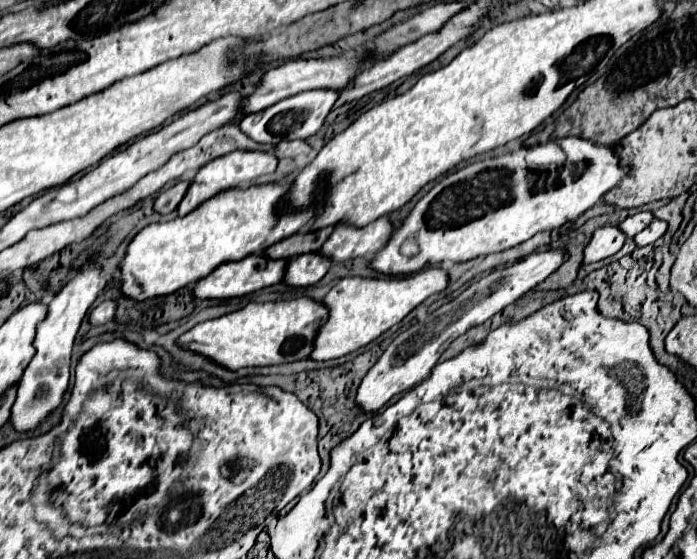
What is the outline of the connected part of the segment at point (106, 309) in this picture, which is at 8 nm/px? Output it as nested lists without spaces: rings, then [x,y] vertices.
[[[108,299],[104,303],[100,303],[92,313],[90,313],[90,323],[92,325],[104,325],[108,321],[114,319],[114,313],[116,313],[116,301],[114,299]]]

